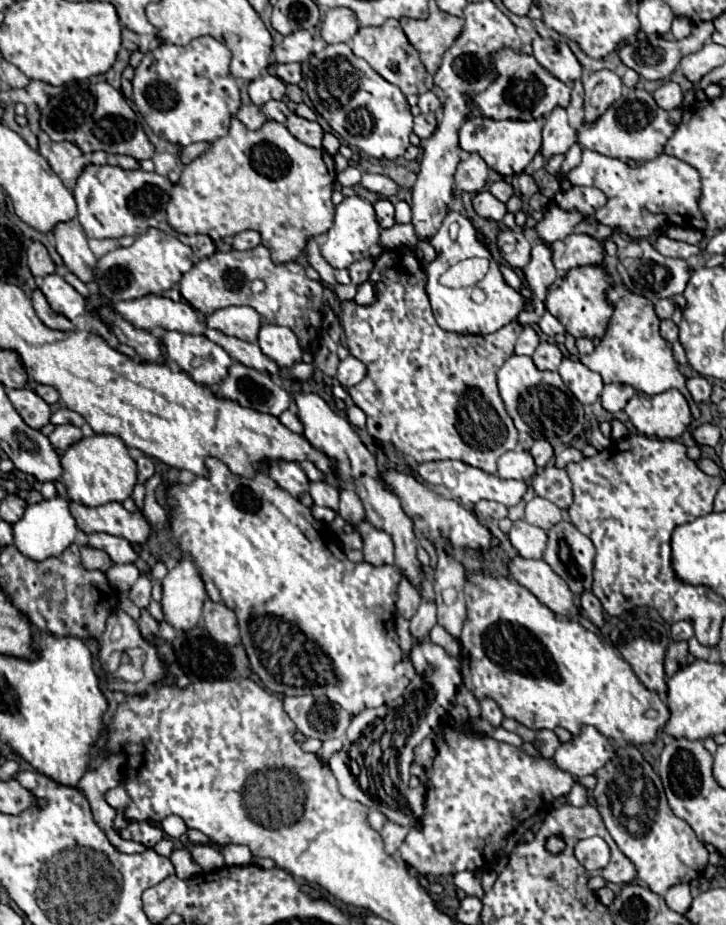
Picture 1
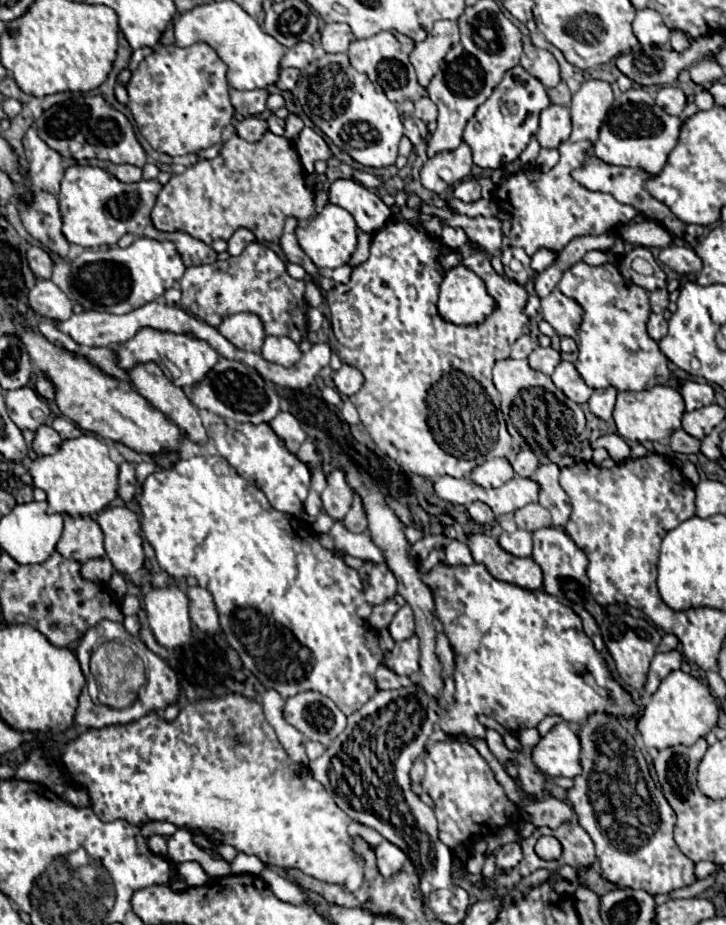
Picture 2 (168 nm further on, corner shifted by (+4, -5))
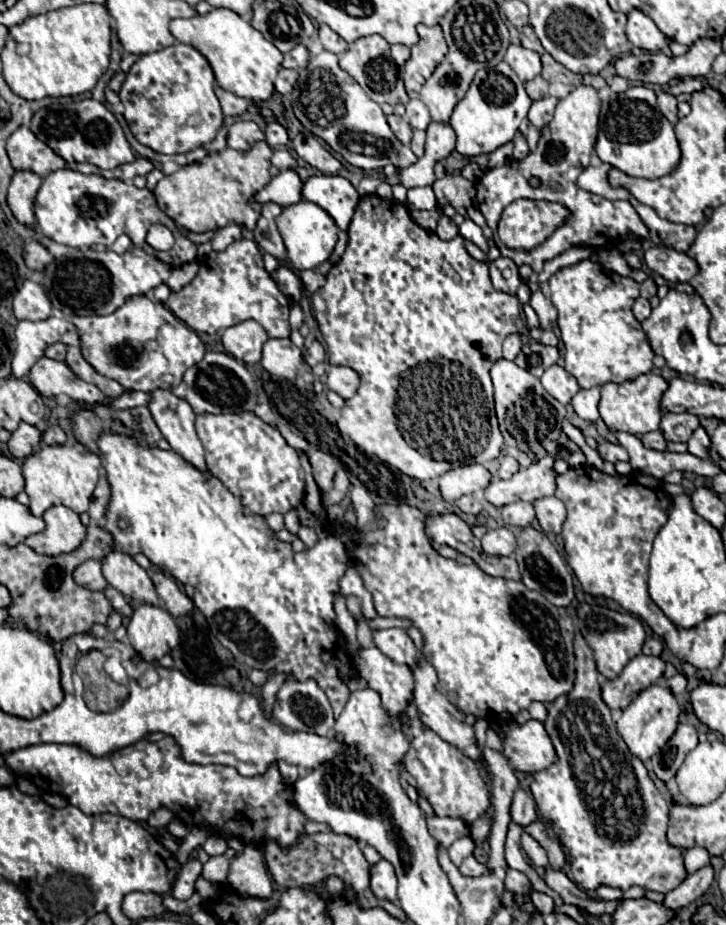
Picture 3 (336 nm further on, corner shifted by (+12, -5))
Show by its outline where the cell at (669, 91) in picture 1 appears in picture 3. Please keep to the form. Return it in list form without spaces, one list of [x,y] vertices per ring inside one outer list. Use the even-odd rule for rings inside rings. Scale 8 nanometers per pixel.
[[[658,92],[658,106],[660,106],[660,112],[672,122],[676,124],[678,122],[678,108],[676,108],[676,98],[668,92]]]

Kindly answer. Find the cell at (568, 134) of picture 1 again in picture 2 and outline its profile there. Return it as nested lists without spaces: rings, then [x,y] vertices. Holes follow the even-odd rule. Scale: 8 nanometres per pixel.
[[[552,104],[550,108],[542,110],[540,114],[540,130],[536,134],[536,140],[542,148],[554,150],[568,138],[572,132],[572,120],[570,120],[570,110],[564,106]]]

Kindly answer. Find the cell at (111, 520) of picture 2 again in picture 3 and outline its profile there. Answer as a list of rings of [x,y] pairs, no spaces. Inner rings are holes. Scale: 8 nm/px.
[[[114,548],[102,562],[102,574],[110,586],[114,586],[126,598],[134,600],[134,606],[162,604],[146,570],[140,568],[128,554],[122,554]]]

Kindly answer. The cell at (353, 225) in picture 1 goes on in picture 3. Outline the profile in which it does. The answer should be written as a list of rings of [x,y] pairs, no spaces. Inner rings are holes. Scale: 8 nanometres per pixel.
[[[300,200],[298,204],[290,204],[290,206],[282,208],[282,214],[276,216],[276,226],[284,240],[288,262],[296,270],[318,268],[322,262],[328,260],[328,256],[332,254],[332,250],[336,246],[338,228],[334,224],[334,220],[320,206],[316,206],[308,200]]]

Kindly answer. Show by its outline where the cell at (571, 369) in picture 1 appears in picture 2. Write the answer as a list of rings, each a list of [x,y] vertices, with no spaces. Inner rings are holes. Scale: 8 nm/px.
[[[560,362],[552,374],[552,382],[576,404],[584,404],[588,402],[588,398],[592,396],[592,388],[586,386],[586,382],[580,378],[578,370],[574,368],[574,364],[570,362]]]

